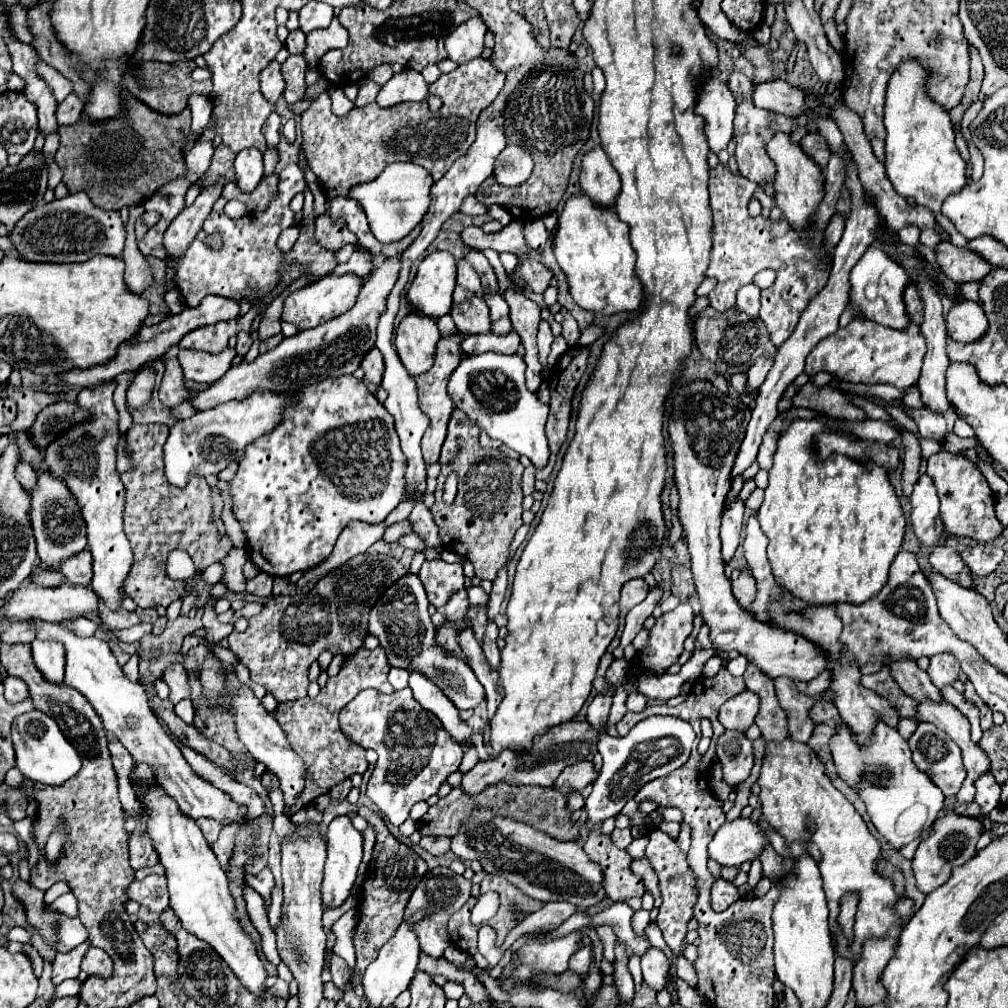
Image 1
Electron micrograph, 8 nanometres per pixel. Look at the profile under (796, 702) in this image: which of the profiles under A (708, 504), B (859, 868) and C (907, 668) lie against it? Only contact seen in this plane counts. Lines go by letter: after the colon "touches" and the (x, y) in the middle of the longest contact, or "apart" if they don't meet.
A: touches (785, 676)
B: touches (796, 740)
C: apart

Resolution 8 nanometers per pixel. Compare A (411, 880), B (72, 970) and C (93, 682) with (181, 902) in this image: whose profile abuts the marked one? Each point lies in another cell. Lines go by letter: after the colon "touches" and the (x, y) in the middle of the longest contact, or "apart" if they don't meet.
A: apart
B: apart
C: touches (175, 801)

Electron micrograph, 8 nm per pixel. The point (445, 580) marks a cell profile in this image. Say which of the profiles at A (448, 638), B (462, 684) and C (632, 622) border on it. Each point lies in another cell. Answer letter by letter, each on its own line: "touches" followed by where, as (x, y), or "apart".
A: apart
B: touches (423, 588)
C: apart

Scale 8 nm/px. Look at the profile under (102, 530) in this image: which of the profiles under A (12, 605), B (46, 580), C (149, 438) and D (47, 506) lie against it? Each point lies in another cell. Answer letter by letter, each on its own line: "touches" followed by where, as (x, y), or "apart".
A: touches (96, 593)
B: apart
C: touches (124, 530)
D: touches (74, 501)

